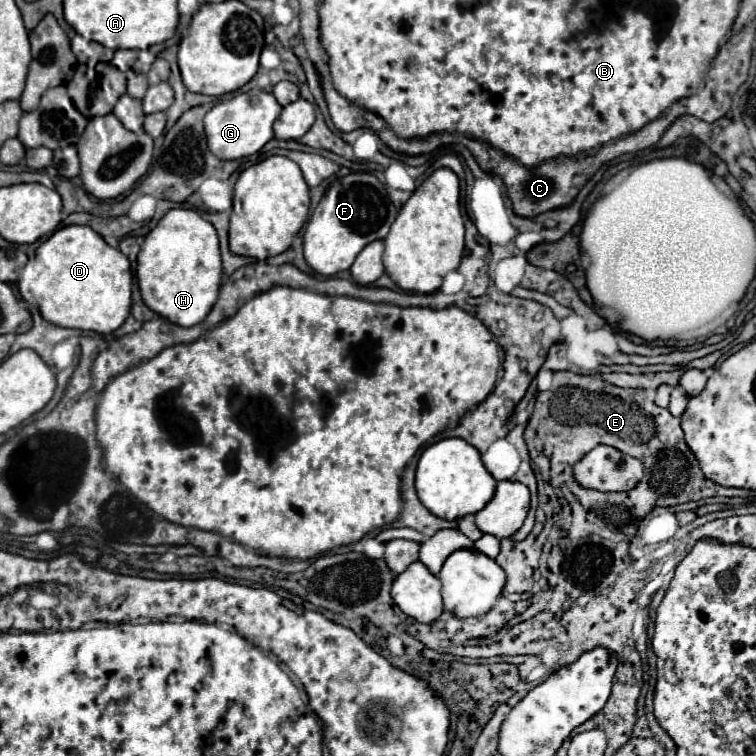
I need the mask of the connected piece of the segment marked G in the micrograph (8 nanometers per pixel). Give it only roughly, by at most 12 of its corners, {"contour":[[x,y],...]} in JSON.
{"contour":[[264,90],[236,94],[204,118],[222,160],[274,138],[282,106]]}

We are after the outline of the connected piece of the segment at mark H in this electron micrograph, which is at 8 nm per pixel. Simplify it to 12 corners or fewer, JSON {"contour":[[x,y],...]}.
{"contour":[[168,210],[138,252],[144,304],[178,326],[222,282],[216,228]]}

